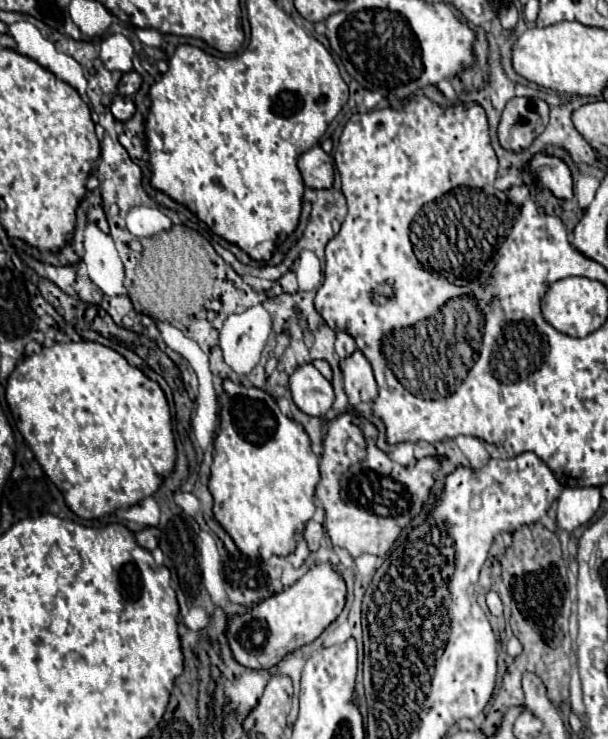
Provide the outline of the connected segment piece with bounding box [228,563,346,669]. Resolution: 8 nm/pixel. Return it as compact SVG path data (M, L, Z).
M330 563L312 565L298 583L258 603L246 615L228 623L228 643L234 659L250 669L270 669L288 653L312 643L342 613L346 605L346 583Z

